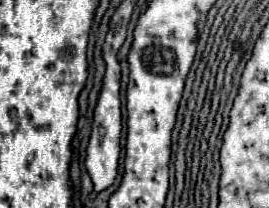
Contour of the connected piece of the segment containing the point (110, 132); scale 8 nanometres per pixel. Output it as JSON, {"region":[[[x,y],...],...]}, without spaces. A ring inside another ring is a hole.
{"region":[[[105,73],[103,87],[97,97],[97,107],[93,111],[93,125],[91,125],[91,137],[87,145],[87,157],[85,167],[87,173],[95,185],[95,191],[107,189],[115,177],[117,177],[117,165],[119,165],[119,137],[121,137],[121,101],[119,101],[119,81],[121,73]]]}

